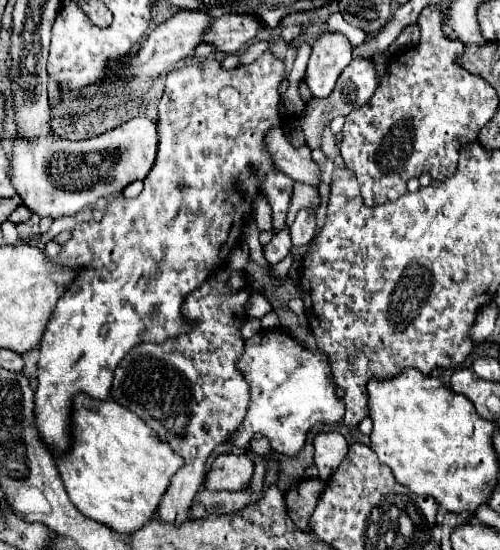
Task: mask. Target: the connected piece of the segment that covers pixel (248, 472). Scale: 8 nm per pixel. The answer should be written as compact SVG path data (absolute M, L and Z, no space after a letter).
M229 453L215 459L205 487L209 491L245 491L253 477L253 461L245 453Z

